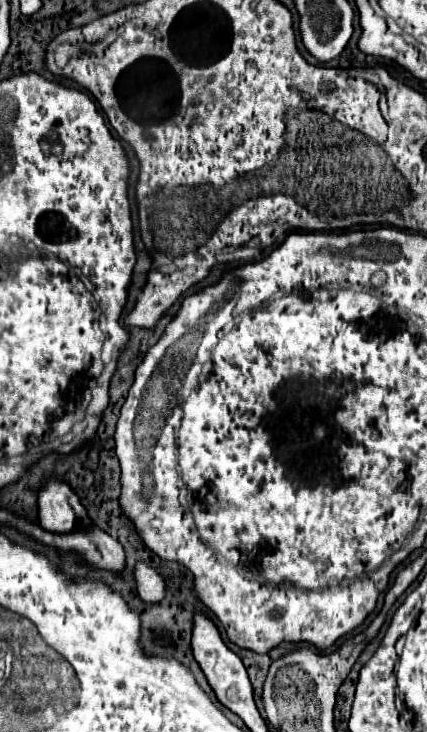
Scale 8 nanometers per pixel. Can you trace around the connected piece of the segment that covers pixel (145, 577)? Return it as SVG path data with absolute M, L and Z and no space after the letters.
M137 563L137 567L135 567L135 581L137 581L137 591L139 591L143 601L159 603L163 599L163 595L165 595L165 581L149 565Z

